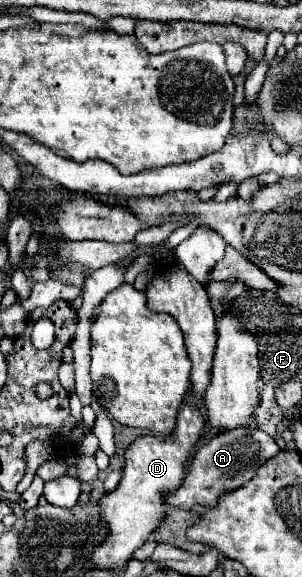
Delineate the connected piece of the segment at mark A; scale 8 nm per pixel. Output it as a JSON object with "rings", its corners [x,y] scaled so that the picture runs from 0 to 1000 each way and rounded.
{"rings":[[[778,742],[738,752],[719,752],[646,783],[632,811],[606,832],[606,842],[573,856],[560,856],[546,870],[573,880],[613,880],[613,884],[646,880],[646,873],[712,877],[719,860],[732,853],[805,842],[818,832],[844,825],[851,808],[877,804],[891,794],[904,794],[924,783],[930,776],[911,769],[911,763],[858,742]]]}

